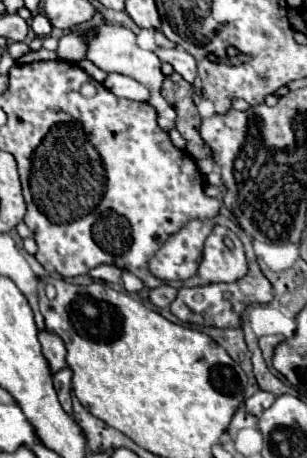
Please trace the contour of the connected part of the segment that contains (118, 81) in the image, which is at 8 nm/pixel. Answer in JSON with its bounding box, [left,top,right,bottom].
[108,74,150,102]

